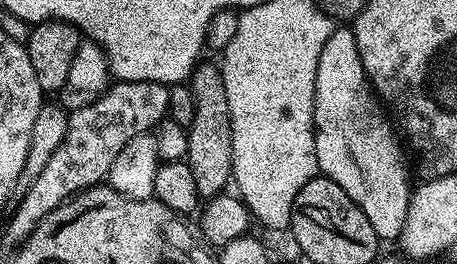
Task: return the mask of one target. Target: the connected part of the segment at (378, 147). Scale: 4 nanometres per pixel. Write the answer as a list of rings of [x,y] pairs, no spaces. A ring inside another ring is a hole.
[[[333,28],[330,39],[326,39],[326,47],[322,47],[322,55],[318,55],[314,87],[312,128],[316,131],[319,172],[338,183],[338,187],[354,199],[362,215],[370,219],[370,227],[374,227],[384,243],[395,242],[399,238],[414,188],[413,182],[408,182],[405,146],[391,124],[393,122],[385,106],[362,67],[358,39],[351,28]]]

